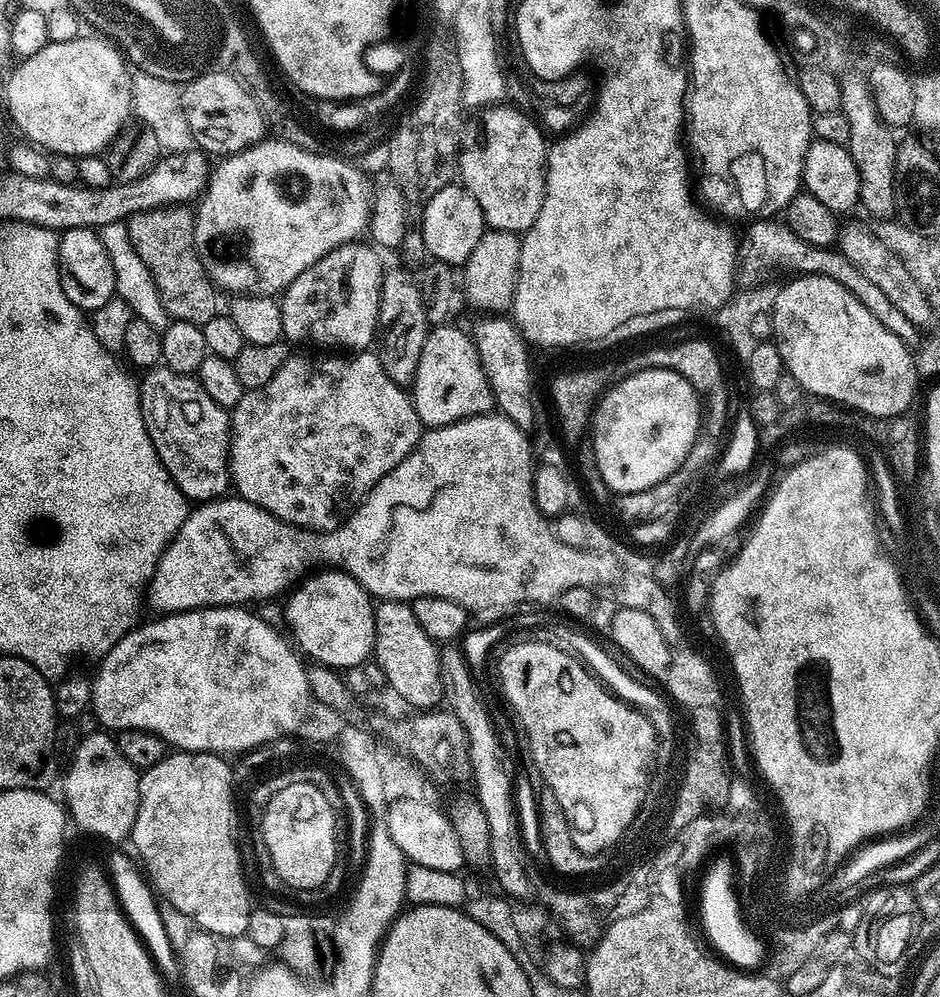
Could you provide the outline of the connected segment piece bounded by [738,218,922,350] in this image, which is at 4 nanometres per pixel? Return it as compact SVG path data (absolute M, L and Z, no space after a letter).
M760 218L749 224L752 225L749 226L748 233L742 236L738 244L738 284L741 289L755 289L775 272L829 276L834 278L834 282L846 286L846 290L850 290L850 294L854 294L854 298L858 298L858 302L862 302L862 306L866 306L866 310L870 310L870 314L874 314L874 318L878 318L878 322L882 322L882 326L886 326L886 330L897 336L909 350L920 348L921 329L910 322L906 314L902 314L902 310L898 310L898 306L894 306L894 302L890 302L890 298L886 298L886 294L882 294L882 290L878 290L878 286L874 286L874 282L870 282L870 278L866 278L866 274L862 274L862 270L858 270L858 266L854 266L850 258L846 258L839 250L819 248L810 246L810 242L802 242L802 238L794 234L794 230L790 230L787 224L776 218Z

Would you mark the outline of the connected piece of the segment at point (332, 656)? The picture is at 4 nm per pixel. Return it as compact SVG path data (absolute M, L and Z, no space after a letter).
M339 570L317 571L309 575L287 600L284 616L292 631L291 639L309 661L330 669L347 670L361 667L373 655L376 647L374 600L350 574Z

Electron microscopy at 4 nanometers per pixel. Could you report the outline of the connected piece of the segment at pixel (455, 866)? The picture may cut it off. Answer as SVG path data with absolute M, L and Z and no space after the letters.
M405 796L394 801L387 816L391 838L413 865L455 873L463 867L464 855L461 852L461 844L445 811L439 811L430 802Z

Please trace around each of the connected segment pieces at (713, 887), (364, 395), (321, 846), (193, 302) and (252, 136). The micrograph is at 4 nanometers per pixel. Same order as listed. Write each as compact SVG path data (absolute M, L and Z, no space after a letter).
M718 858L709 866L700 890L700 922L703 937L711 949L729 965L740 970L752 970L763 963L766 951L743 914L732 860Z
M360 350L355 354L328 354L325 360L307 360L304 356L289 355L287 362L266 382L266 386L245 391L238 402L238 406L230 412L230 451L228 454L228 471L230 484L235 495L240 499L274 514L282 522L293 524L299 528L312 528L316 532L329 532L337 528L347 517L348 513L360 504L368 491L379 480L386 478L398 462L402 462L416 449L416 443L422 435L422 425L416 408L412 404L411 395L403 387L390 380L389 375L382 368L377 353L372 350Z
M294 783L284 790L278 790L276 794L272 798L270 798L267 805L262 808L262 814L264 817L261 818L260 824L258 824L258 831L262 834L263 838L266 842L266 850L270 854L270 862L273 864L274 870L278 874L278 878L280 879L281 885L287 886L288 884L292 888L296 888L296 890L303 889L311 889L311 888L320 888L323 883L326 882L327 875L330 874L331 867L334 866L336 860L338 859L338 853L336 853L336 849L338 849L338 843L335 840L335 818L337 813L332 810L332 801L329 798L329 795L326 795L319 789L318 785L314 784L302 784L302 783Z
M169 206L146 210L128 217L126 221L130 230L130 242L134 242L134 250L138 250L138 258L146 262L146 270L150 270L150 278L154 278L154 286L158 290L158 298L162 298L162 306L172 320L181 320L203 326L218 314L216 295L218 289L208 277L204 263L196 249L196 217L188 206Z
M205 70L198 78L191 80L189 84L183 85L184 117L192 131L195 147L205 153L217 152L217 157L233 156L235 152L246 150L251 144L258 144L265 139L264 116L261 105L257 103L251 91L231 71L212 72Z

